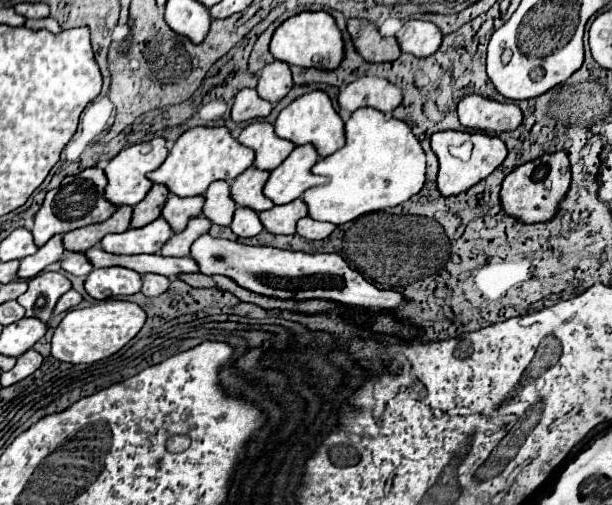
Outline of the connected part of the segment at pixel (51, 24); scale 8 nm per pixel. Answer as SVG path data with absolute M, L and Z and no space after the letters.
M46 17L46 19L28 19L28 21L26 21L26 27L30 27L30 29L48 29L48 31L52 31L52 33L60 33L62 30L54 17Z

